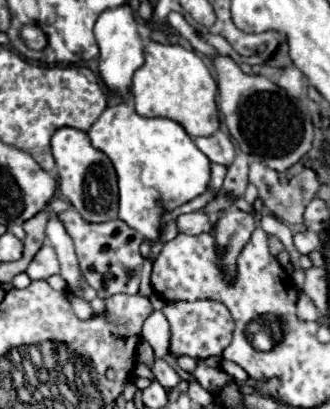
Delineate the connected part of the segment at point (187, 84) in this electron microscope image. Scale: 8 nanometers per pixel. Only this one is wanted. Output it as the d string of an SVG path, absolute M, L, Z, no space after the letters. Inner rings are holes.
M149 41L145 45L145 63L133 77L131 85L135 111L141 117L167 117L177 121L189 137L209 137L219 129L219 111L215 103L217 83L207 65L179 45L161 45Z

